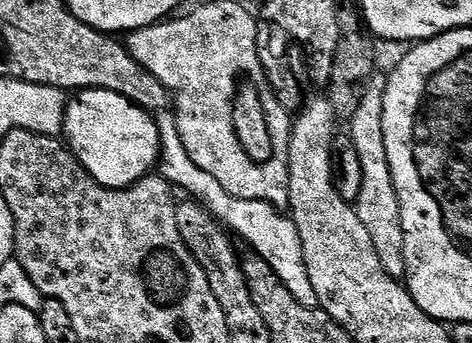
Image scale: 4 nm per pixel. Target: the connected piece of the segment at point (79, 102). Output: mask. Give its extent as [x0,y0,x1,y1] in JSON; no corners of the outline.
[64,89,160,187]

